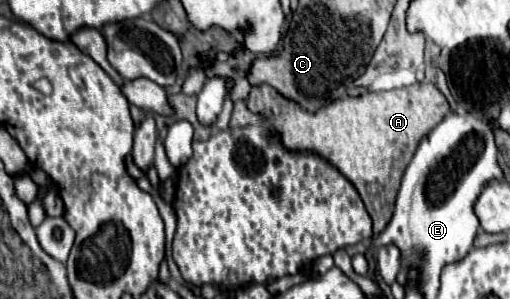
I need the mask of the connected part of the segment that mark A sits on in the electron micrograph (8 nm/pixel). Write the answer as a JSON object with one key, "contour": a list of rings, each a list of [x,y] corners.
{"contour":[[[416,82],[390,92],[366,92],[356,98],[336,100],[310,114],[292,100],[282,98],[268,84],[258,84],[248,96],[248,108],[274,118],[274,132],[280,134],[288,150],[308,150],[334,164],[358,190],[372,218],[372,242],[386,228],[394,212],[394,200],[406,164],[420,140],[442,122],[450,104],[430,82]]]}

